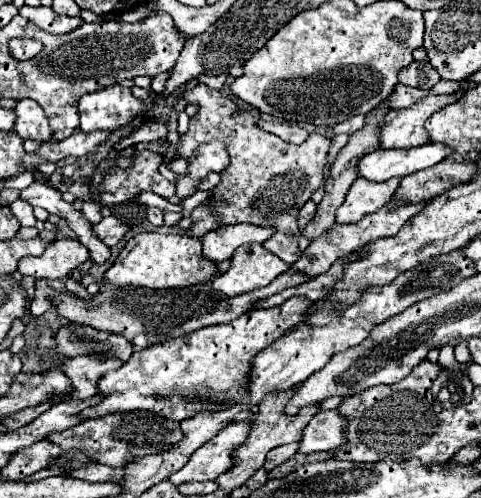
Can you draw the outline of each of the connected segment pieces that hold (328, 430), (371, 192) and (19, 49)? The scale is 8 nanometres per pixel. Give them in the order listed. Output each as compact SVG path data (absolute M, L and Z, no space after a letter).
M337 410L319 412L307 426L301 438L301 454L317 450L335 450L345 444L347 420Z
M357 178L351 184L345 202L337 210L337 222L353 224L361 220L365 214L385 206L393 198L399 184L401 184L401 178L391 178L385 182L371 182L365 178Z
M14 38L9 42L9 54L17 60L29 60L41 52L41 42L34 39Z

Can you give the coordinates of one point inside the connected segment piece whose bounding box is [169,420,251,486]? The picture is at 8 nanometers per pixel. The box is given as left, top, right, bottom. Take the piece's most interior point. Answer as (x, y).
(213, 458)

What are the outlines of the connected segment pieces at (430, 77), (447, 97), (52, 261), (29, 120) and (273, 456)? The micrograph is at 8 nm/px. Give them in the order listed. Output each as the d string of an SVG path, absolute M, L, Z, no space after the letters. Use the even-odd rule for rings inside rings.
M413 60L407 68L403 68L399 72L399 82L405 86L413 86L413 88L421 88L425 92L429 92L437 82L439 82L439 74L437 70L431 66L429 60Z
M429 94L415 102L411 108L391 110L385 118L385 126L381 128L381 148L411 148L427 144L429 134L423 126L425 120L443 106L449 106L459 100L459 94Z
M59 238L53 240L41 256L27 256L21 260L19 272L33 278L65 278L87 258L89 250L83 244L71 238Z
M35 100L17 102L15 112L17 112L15 130L23 140L31 138L31 140L37 140L37 142L47 142L53 136L49 120Z
M285 444L285 446L277 446L275 450L271 450L267 460L265 460L265 468L275 468L275 466L287 462L289 458L293 458L297 454L297 450L299 450L297 446L299 444Z

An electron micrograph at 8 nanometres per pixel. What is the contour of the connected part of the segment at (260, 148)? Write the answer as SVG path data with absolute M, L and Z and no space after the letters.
M197 84L195 88L185 90L183 98L187 102L195 102L199 106L199 112L197 118L191 120L189 132L177 144L179 156L193 156L197 144L205 140L223 140L231 156L229 170L221 174L219 186L209 192L211 198L191 212L193 226L187 234L201 238L221 224L241 222L275 226L275 236L263 246L269 252L277 254L283 262L295 264L301 258L301 250L297 248L297 238L301 236L297 228L297 214L303 204L311 200L311 194L323 184L331 138L313 132L299 146L283 142L281 138L261 130L257 126L257 116L251 110L237 106L231 98L223 96L219 90L207 88L205 84Z

